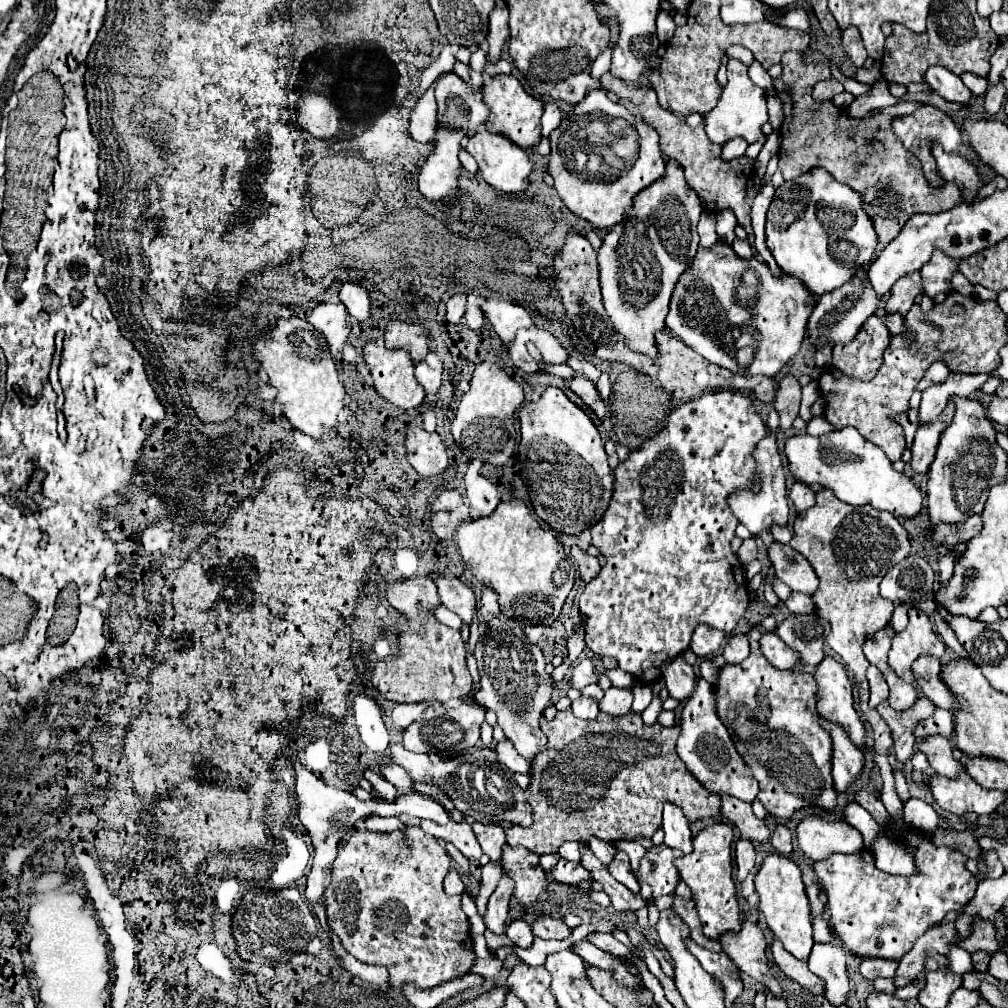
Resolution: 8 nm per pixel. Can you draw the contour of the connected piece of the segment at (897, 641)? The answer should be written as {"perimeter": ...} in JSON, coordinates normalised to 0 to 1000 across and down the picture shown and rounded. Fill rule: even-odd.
{"perimeter":[[[903,604],[901,610],[903,610],[901,622],[887,630],[881,660],[891,672],[907,680],[907,672],[903,672],[905,656],[913,650],[925,650],[933,654],[937,650],[937,638],[929,630],[927,620],[917,606]]]}

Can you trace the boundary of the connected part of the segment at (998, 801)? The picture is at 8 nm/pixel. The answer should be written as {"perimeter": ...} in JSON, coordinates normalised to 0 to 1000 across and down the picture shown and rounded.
{"perimeter":[[[952,765],[948,773],[940,773],[937,769],[925,769],[921,781],[931,801],[950,811],[958,807],[982,809],[984,805],[988,805],[992,799],[998,797],[996,785],[972,781],[958,765]]]}

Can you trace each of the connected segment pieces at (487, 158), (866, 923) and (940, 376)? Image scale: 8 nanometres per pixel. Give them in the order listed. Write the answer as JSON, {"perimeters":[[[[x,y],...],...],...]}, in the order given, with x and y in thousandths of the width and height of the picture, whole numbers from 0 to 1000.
{"perimeters":[[[[482,130],[472,132],[460,148],[472,158],[474,172],[480,176],[480,180],[484,184],[488,184],[490,188],[504,191],[504,193],[522,189],[524,174],[528,172],[528,162],[520,148],[514,148],[514,144],[506,144],[506,140],[502,140],[500,136],[494,136],[492,132],[482,132]]],[[[903,820],[903,824],[899,824],[899,826],[893,828],[893,834],[903,842],[903,846],[907,848],[907,852],[911,854],[911,864],[913,864],[913,866],[911,866],[909,870],[883,870],[881,866],[871,864],[871,862],[867,860],[867,848],[865,848],[863,844],[853,844],[853,846],[849,846],[849,848],[823,848],[821,852],[815,852],[815,854],[812,854],[812,856],[808,858],[808,864],[810,864],[813,876],[815,876],[815,880],[817,880],[817,884],[819,884],[819,890],[821,890],[821,908],[823,908],[823,916],[825,916],[829,928],[835,932],[837,939],[843,941],[843,945],[847,945],[847,947],[851,947],[851,949],[855,949],[855,951],[859,951],[859,949],[879,949],[879,951],[889,951],[889,953],[891,953],[895,947],[899,947],[899,945],[903,943],[903,939],[907,938],[907,934],[909,934],[919,922],[923,922],[923,918],[931,918],[931,914],[935,914],[935,910],[937,910],[940,904],[950,904],[954,898],[958,898],[958,896],[966,890],[966,882],[968,882],[968,878],[970,878],[968,870],[956,860],[958,850],[956,850],[952,844],[946,844],[946,842],[940,842],[940,840],[929,840],[917,826],[913,826],[913,824],[905,822],[905,820]]],[[[930,358],[922,364],[908,386],[916,388],[926,381],[935,380],[939,376],[941,371],[941,365],[938,364],[934,358]]]]}

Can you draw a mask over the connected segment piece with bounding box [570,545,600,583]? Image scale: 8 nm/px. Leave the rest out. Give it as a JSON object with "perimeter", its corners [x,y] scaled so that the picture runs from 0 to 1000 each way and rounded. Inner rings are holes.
{"perimeter":[[[569,541],[569,543],[567,543],[565,551],[567,551],[567,557],[571,559],[571,563],[573,563],[575,572],[577,572],[577,576],[579,576],[579,578],[583,578],[585,574],[589,574],[589,572],[593,570],[595,561],[593,561],[593,555],[591,555],[591,553],[585,553],[585,551],[583,551],[583,549],[579,549],[573,541]]]}

